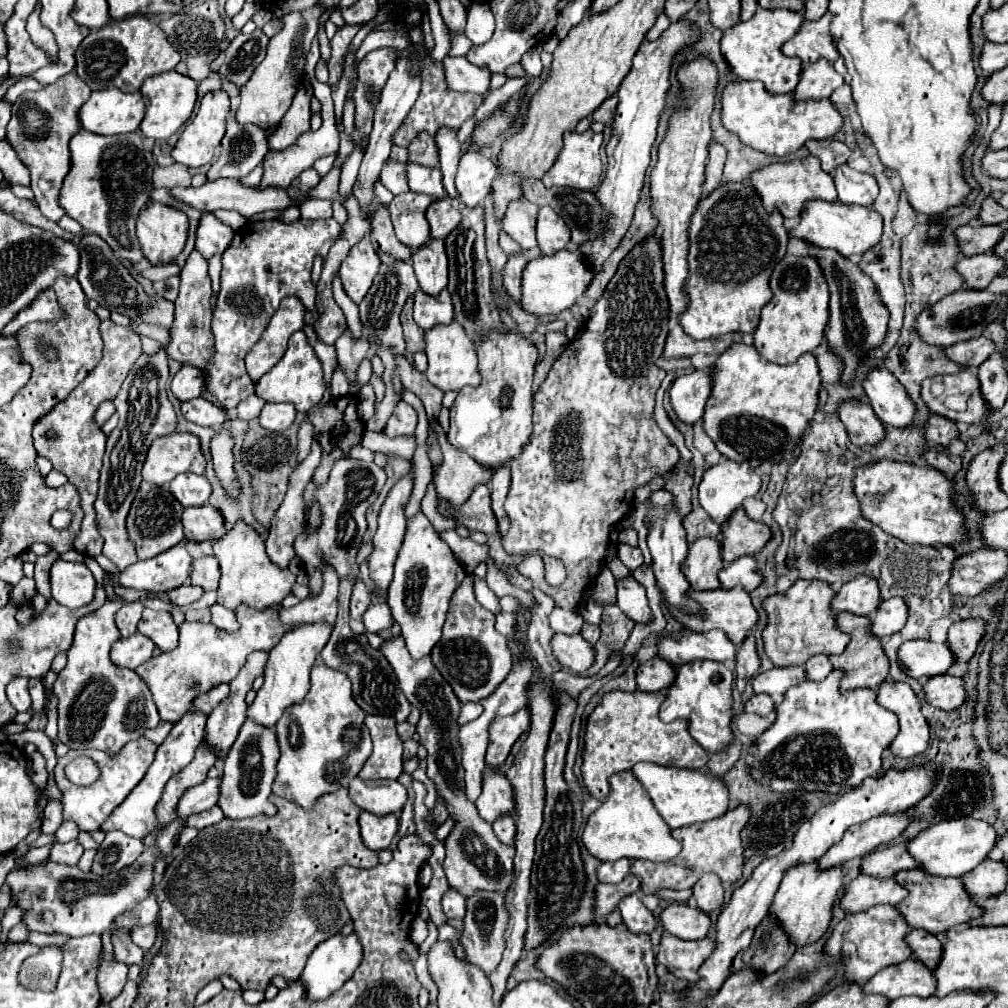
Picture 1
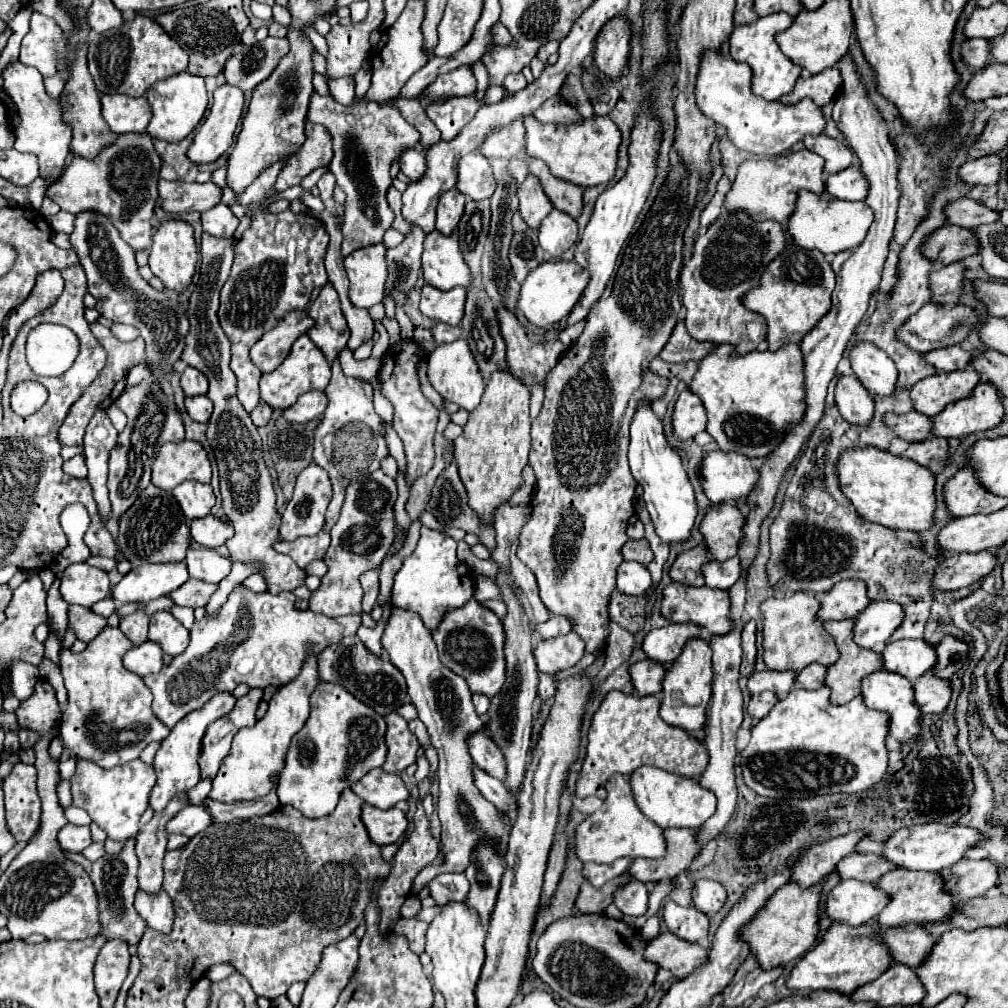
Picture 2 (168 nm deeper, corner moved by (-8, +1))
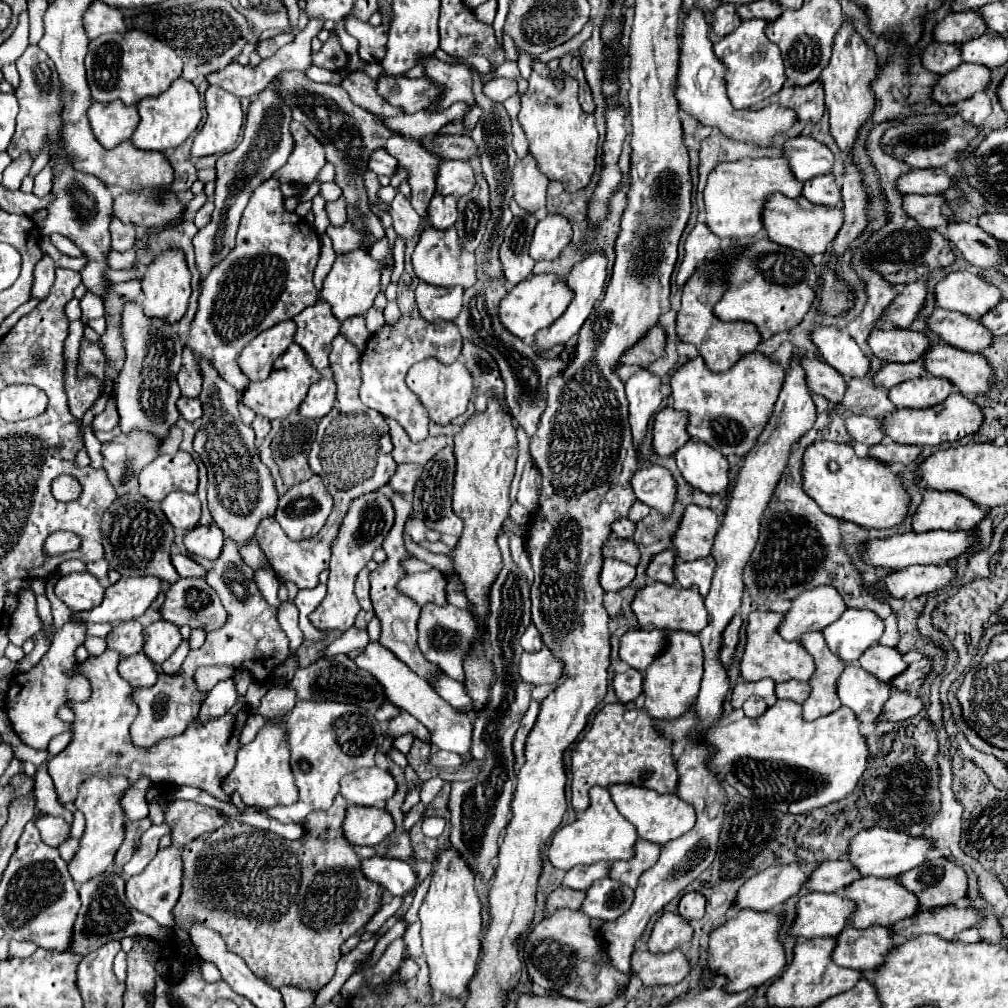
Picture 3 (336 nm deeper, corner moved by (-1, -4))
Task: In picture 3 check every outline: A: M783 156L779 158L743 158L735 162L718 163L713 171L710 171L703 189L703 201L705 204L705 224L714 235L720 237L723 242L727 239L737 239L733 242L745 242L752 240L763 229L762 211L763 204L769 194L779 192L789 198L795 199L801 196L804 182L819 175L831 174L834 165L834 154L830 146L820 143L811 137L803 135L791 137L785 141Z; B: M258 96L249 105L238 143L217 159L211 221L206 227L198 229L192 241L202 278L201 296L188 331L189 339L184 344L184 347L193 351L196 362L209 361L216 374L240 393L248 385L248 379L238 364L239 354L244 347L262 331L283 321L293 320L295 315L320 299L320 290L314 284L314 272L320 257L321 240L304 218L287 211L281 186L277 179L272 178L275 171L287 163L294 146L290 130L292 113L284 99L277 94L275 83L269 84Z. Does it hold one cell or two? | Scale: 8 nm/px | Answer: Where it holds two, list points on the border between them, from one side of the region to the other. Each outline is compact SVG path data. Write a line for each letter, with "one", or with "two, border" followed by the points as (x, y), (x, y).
A: two, border (783, 155), (791, 173), (803, 182)
B: two, border (271, 178), (265, 180), (248, 198), (241, 213), (234, 246), (202, 278)

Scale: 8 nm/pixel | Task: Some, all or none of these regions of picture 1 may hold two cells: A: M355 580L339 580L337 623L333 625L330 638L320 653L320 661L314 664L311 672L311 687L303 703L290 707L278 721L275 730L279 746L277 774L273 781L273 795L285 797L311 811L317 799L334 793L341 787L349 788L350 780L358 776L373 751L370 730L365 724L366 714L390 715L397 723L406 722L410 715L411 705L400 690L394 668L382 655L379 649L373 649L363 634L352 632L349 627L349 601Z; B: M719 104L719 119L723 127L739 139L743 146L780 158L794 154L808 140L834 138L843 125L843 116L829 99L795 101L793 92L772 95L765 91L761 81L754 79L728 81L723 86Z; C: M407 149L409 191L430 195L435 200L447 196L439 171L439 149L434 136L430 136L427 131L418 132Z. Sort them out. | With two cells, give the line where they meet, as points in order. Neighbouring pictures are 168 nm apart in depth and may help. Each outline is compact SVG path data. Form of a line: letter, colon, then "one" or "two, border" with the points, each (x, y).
A: two, border (319, 662), (335, 670), (342, 671), (349, 678), (351, 696), (366, 713)
B: one
C: two, border (408, 161), (418, 162), (426, 166), (437, 165)

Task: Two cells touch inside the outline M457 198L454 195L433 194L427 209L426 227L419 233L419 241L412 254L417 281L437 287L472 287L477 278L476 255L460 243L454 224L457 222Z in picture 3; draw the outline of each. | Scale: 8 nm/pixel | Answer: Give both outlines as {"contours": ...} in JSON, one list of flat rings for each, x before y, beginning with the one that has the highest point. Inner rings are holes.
{"contours":[[[433,194,427,209,427,223,435,229,449,229,457,222,457,198,454,195]],[[427,223,426,227,419,233,419,241,417,241,412,254,412,264,417,281,432,286,461,286,468,289,478,281,476,255,472,251,467,251,460,243,455,226,440,230]]]}

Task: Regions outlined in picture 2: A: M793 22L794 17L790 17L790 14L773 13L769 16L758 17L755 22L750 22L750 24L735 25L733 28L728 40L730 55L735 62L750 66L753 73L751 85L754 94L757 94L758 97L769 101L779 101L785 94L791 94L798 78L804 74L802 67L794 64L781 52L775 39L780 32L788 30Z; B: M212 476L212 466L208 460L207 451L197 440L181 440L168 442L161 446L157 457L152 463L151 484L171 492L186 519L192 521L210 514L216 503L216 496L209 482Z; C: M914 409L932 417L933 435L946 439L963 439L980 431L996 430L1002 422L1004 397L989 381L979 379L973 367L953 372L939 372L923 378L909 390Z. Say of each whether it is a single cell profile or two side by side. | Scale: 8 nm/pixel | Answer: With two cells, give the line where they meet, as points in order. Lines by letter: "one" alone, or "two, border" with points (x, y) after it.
A: one
B: two, border (208, 483), (194, 479), (185, 479), (178, 483), (171, 491)
C: two, border (980, 380), (967, 397), (950, 402), (932, 417)

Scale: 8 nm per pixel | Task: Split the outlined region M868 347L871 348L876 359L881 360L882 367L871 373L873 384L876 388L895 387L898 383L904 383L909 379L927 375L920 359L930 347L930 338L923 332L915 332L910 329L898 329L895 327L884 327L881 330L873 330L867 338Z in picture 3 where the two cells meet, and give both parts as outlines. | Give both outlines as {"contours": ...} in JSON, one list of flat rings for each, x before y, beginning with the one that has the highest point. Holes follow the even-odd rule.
{"contours":[[[884,327,873,330,867,343,873,355,882,363,911,363,922,359,930,347,930,338,923,332]],[[913,361,911,363,886,363,876,372,871,373,873,384,876,388,895,387,898,383,904,383,909,379,927,375,925,367,920,361]]]}

